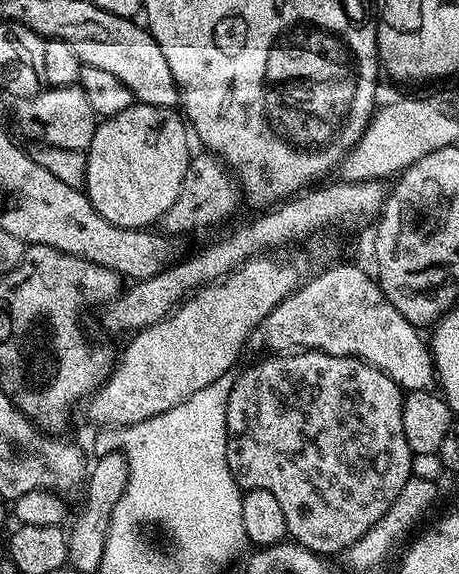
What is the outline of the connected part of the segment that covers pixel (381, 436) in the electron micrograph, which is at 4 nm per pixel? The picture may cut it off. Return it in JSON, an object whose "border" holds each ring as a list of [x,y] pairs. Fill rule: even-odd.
{"border":[[[305,351],[291,353],[272,360],[274,363],[257,363],[249,367],[233,380],[231,397],[227,397],[227,465],[231,469],[231,477],[235,477],[237,486],[245,493],[266,491],[279,501],[283,514],[287,516],[288,538],[298,547],[306,547],[322,557],[336,556],[338,551],[359,541],[373,525],[379,522],[383,513],[391,509],[391,501],[399,497],[399,489],[407,485],[414,474],[413,461],[415,454],[409,448],[404,436],[403,411],[405,395],[400,385],[391,381],[379,369],[361,359],[348,359],[342,355],[324,355],[321,351]]]}

